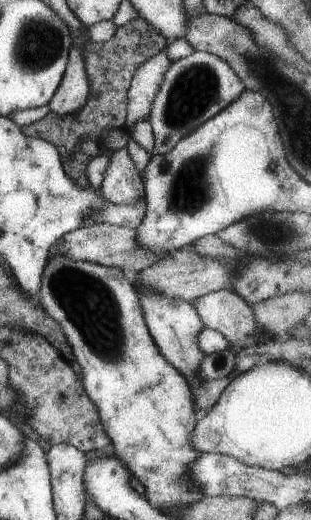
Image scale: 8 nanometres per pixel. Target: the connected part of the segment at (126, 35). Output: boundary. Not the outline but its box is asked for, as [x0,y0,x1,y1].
[19,17,168,186]

